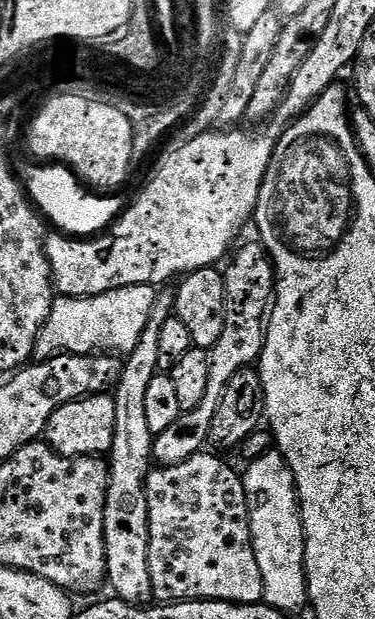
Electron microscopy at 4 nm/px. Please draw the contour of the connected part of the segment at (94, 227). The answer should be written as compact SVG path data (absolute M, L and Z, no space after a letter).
M35 165L39 166L33 167L28 172L27 178L25 177L25 189L28 195L37 199L38 209L52 223L55 221L60 226L56 227L64 235L95 236L100 232L106 231L116 221L121 205L119 206L115 196L100 196L98 193L92 192L74 173L68 172L62 165Z

